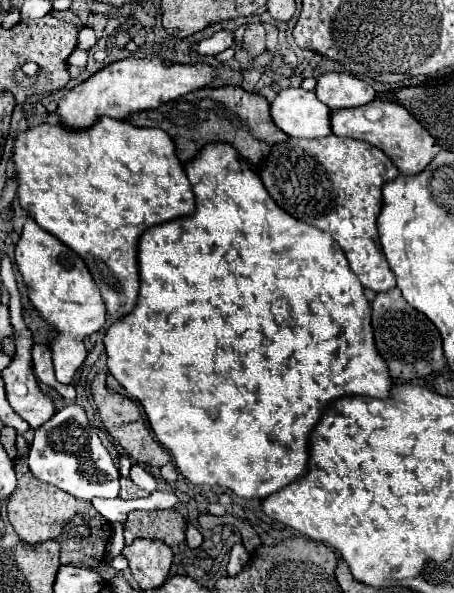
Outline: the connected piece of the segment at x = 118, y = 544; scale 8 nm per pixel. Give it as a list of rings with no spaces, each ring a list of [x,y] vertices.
[[[115,522],[113,524],[113,532],[111,532],[111,538],[109,538],[109,544],[107,544],[107,552],[105,552],[105,564],[111,566],[113,558],[121,554],[125,542],[123,542],[123,524],[121,522]]]

